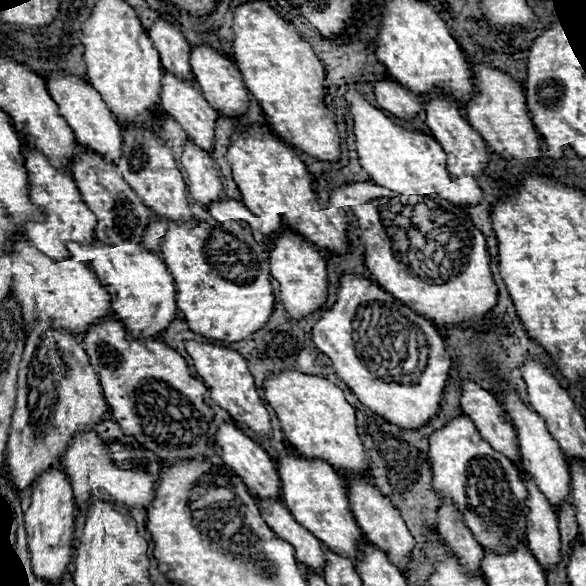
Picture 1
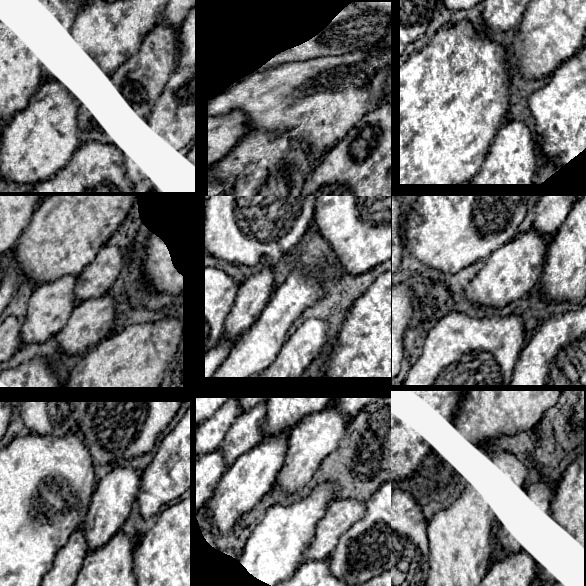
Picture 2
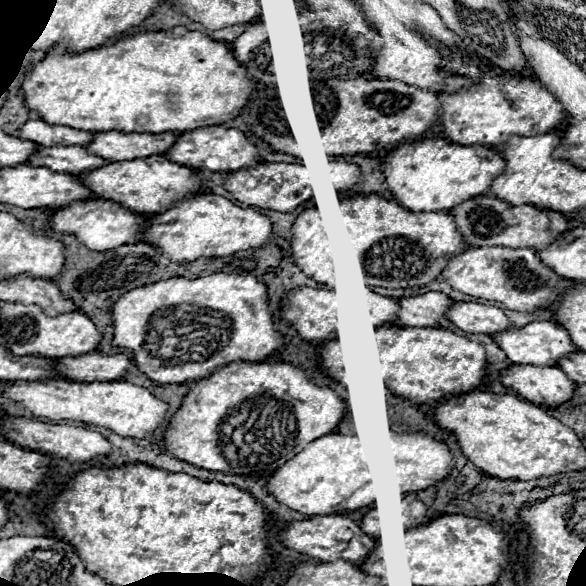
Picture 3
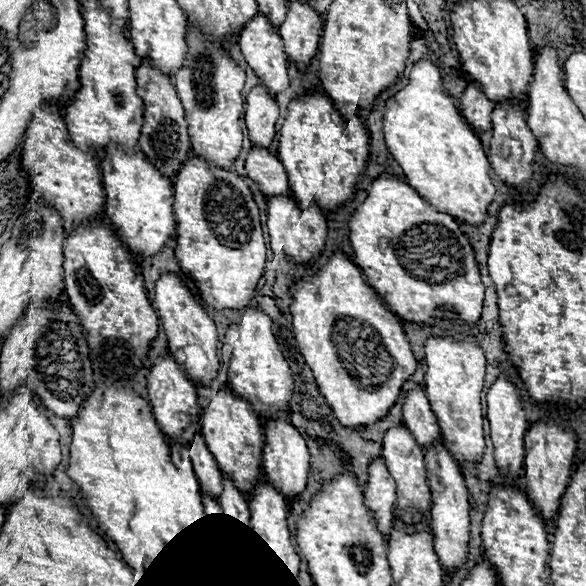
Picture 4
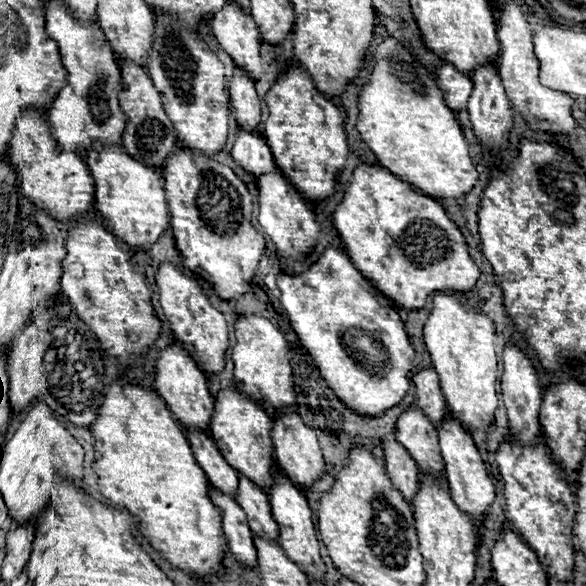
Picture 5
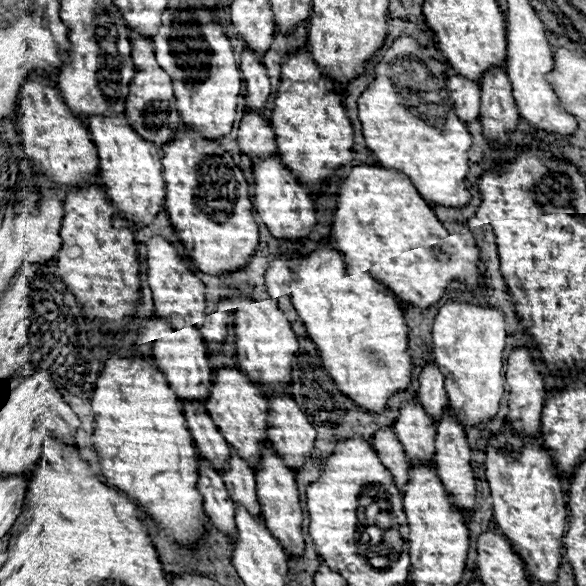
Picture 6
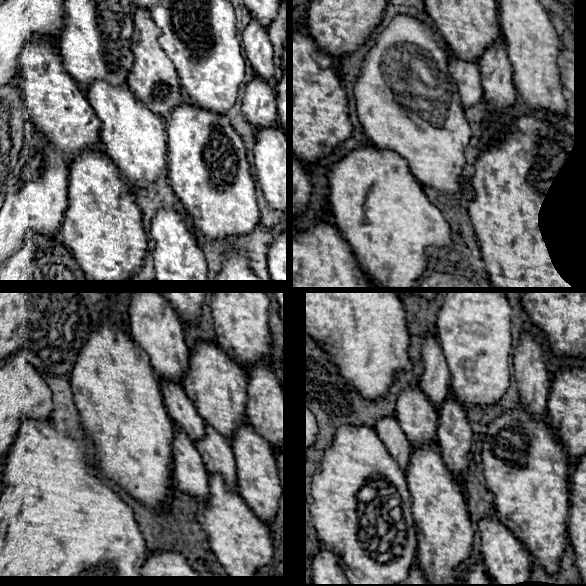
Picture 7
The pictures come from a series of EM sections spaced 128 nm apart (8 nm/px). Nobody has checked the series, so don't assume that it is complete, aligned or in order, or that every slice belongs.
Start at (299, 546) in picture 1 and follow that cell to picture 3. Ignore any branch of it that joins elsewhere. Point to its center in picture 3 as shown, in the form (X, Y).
(115, 146)

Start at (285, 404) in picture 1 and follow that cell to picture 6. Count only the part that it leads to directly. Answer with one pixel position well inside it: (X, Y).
(266, 346)

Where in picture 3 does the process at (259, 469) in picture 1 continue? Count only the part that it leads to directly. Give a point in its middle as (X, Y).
(217, 149)

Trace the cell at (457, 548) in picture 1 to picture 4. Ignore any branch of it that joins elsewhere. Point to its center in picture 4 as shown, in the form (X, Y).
(381, 492)

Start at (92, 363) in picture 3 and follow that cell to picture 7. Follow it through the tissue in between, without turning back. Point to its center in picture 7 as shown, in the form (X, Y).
(436, 382)

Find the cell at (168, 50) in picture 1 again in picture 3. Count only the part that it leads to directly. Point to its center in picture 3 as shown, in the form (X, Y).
(580, 368)

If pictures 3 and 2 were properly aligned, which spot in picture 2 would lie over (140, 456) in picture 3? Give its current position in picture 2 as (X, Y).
(357, 294)

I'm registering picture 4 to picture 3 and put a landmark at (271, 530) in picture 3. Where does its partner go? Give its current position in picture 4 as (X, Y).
(521, 216)

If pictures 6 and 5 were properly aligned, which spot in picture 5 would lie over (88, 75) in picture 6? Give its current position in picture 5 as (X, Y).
(79, 91)

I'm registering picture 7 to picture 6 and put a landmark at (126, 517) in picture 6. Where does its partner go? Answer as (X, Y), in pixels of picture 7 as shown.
(105, 508)

